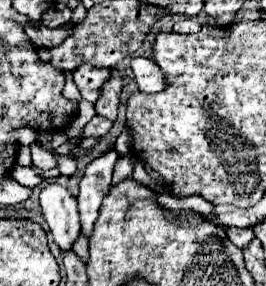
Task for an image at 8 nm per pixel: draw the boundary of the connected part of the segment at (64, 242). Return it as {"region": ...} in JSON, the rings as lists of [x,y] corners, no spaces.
{"region":[[[52,182],[40,192],[40,206],[58,248],[72,250],[74,240],[80,236],[76,198],[64,186]]]}

